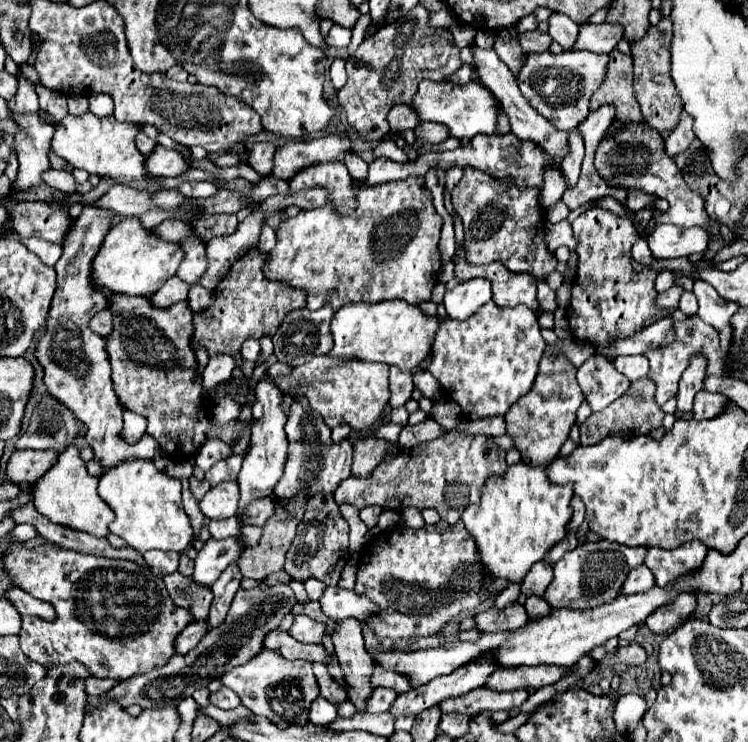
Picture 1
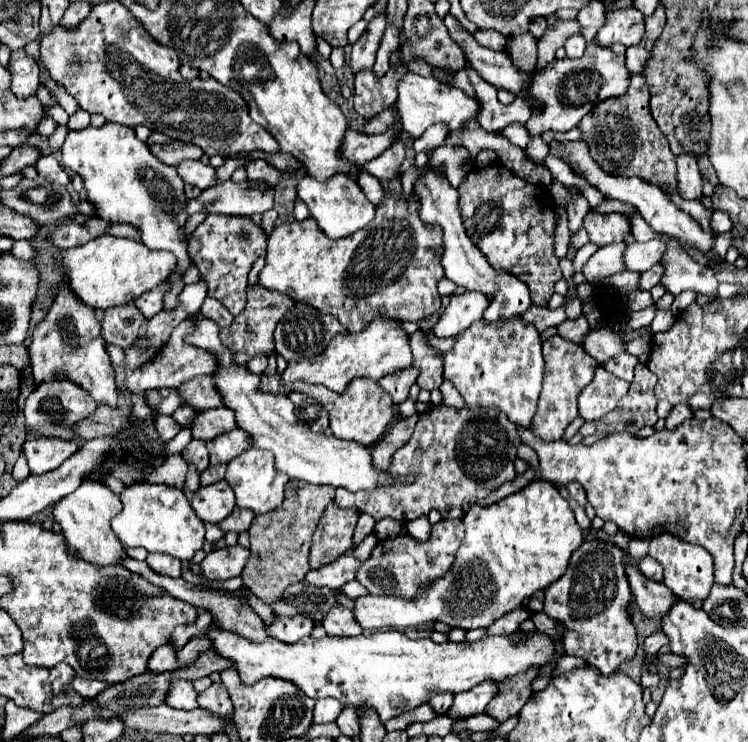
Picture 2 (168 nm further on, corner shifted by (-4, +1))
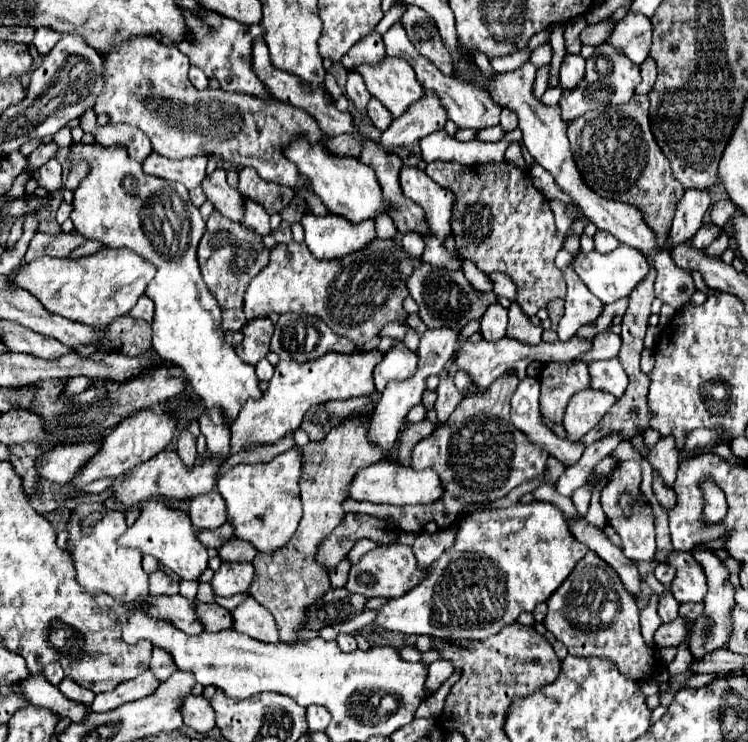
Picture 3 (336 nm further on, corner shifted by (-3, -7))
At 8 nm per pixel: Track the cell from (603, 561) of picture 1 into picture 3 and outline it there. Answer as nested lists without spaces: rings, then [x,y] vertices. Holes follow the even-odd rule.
[[[588,552],[562,582],[562,586],[548,598],[548,614],[544,620],[556,640],[560,640],[574,656],[602,656],[618,662],[622,674],[644,682],[656,674],[656,658],[640,634],[640,608],[636,598],[624,588],[622,580],[594,552]]]

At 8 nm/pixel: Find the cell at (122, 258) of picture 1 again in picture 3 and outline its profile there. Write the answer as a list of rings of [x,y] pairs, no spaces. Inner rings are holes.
[[[104,248],[94,256],[80,260],[44,256],[42,260],[24,262],[10,284],[36,296],[52,314],[60,314],[72,322],[106,328],[114,318],[124,316],[134,308],[150,278],[154,278],[154,266],[146,264],[138,254],[124,248]]]

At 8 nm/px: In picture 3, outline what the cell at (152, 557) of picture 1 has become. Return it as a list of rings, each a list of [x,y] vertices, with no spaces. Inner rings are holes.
[[[156,570],[150,574],[150,594],[152,596],[172,596],[178,594],[178,582],[170,578],[166,572]]]

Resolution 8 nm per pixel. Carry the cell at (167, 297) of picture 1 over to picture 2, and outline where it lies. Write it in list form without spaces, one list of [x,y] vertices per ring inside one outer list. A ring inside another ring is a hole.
[[[165,282],[159,284],[151,292],[145,292],[143,296],[139,296],[139,300],[135,300],[135,306],[141,310],[145,318],[153,318],[163,310],[163,296],[169,292],[169,288],[171,284],[165,284]]]

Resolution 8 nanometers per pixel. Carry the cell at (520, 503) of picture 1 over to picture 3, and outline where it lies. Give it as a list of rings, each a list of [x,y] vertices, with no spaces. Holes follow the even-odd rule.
[[[534,500],[532,504],[516,504],[504,510],[478,508],[460,520],[454,546],[428,566],[426,576],[416,588],[406,592],[406,596],[388,600],[388,604],[378,610],[376,622],[386,630],[404,634],[432,634],[448,640],[486,640],[504,626],[514,624],[522,612],[532,612],[536,604],[546,602],[586,552],[588,548],[572,536],[560,508],[550,502]]]

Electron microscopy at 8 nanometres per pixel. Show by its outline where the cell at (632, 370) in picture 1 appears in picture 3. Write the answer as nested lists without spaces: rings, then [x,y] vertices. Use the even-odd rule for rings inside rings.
[[[618,358],[590,362],[588,372],[590,372],[590,388],[608,392],[616,398],[620,398],[628,386],[628,376]]]

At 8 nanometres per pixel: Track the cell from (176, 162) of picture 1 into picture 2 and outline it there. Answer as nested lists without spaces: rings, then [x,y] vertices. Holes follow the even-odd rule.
[[[183,160],[175,166],[175,170],[187,184],[199,186],[201,190],[215,186],[215,168],[209,164],[195,162],[195,160]]]

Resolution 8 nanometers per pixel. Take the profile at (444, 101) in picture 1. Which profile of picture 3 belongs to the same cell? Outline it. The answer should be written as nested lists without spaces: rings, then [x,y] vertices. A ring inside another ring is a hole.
[[[382,58],[376,64],[360,64],[350,70],[364,78],[368,92],[378,98],[394,118],[402,116],[402,112],[406,112],[406,108],[424,92],[406,60]]]

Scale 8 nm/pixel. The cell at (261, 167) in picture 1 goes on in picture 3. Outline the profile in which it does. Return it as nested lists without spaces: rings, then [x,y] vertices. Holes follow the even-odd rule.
[[[242,168],[240,170],[238,192],[242,196],[250,198],[256,204],[262,204],[262,208],[268,214],[280,212],[294,198],[294,190],[292,188],[260,180],[260,176],[254,172],[254,168]]]

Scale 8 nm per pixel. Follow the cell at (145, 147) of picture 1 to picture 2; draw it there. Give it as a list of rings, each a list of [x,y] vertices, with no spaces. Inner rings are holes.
[[[173,142],[173,144],[151,144],[149,146],[151,152],[155,154],[155,158],[159,158],[163,164],[179,164],[179,160],[183,158],[191,158],[191,160],[201,160],[203,150],[195,144],[187,144],[187,142]]]

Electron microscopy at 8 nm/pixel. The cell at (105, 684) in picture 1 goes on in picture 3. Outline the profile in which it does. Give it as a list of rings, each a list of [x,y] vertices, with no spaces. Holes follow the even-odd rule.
[[[64,676],[64,680],[60,682],[58,690],[60,690],[68,700],[74,700],[74,702],[80,702],[80,704],[86,704],[86,706],[90,706],[92,700],[94,700],[94,692],[78,686],[70,676]]]

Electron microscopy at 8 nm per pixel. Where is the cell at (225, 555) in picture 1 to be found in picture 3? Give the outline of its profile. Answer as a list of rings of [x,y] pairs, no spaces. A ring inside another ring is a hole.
[[[224,562],[220,570],[214,574],[212,588],[218,596],[234,596],[248,592],[250,584],[254,580],[254,566],[250,562]]]

